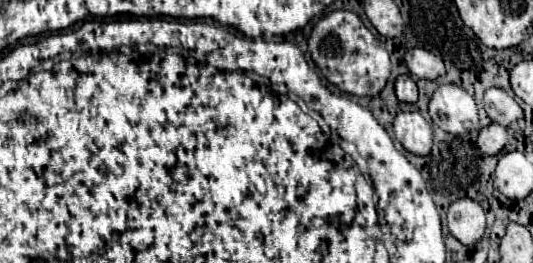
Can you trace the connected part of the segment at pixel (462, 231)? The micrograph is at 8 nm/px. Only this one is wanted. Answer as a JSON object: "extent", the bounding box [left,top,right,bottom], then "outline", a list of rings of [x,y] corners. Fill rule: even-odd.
{"extent":[448,198,486,246],"outline":[[[460,198],[448,208],[448,230],[464,246],[474,246],[480,242],[486,230],[486,216],[478,202],[472,198]],[[460,214],[460,218],[456,218]]]}

